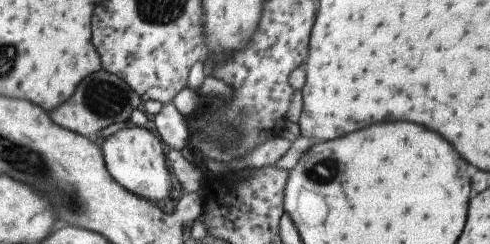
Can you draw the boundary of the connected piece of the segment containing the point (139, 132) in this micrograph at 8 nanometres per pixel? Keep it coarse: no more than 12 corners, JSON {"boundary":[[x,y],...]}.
{"boundary":[[126,125],[99,149],[107,173],[165,206],[171,169],[150,127]]}

